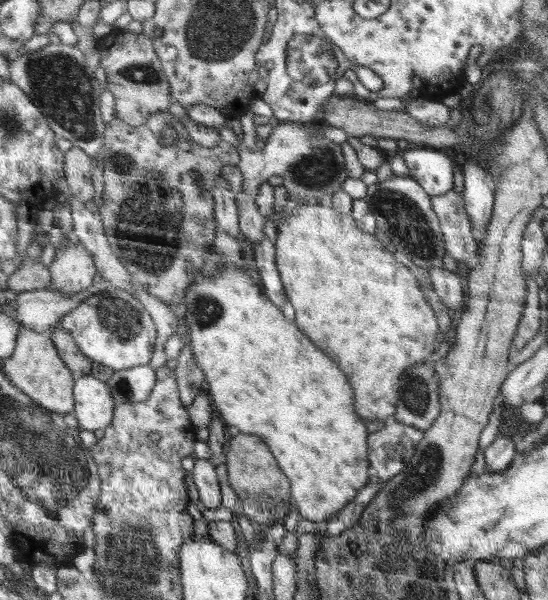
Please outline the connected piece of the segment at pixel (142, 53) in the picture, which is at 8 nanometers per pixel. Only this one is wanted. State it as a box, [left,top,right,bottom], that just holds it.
[100,27,171,126]

